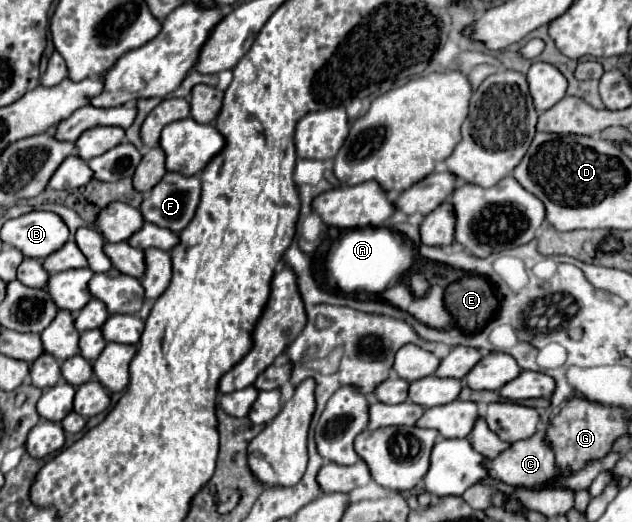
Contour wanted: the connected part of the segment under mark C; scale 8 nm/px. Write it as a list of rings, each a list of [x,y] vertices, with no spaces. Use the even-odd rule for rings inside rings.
[[[536,432],[532,438],[528,440],[520,440],[520,442],[512,442],[510,448],[506,448],[504,452],[500,452],[496,458],[486,458],[484,462],[488,474],[494,480],[500,480],[504,484],[512,484],[516,488],[526,488],[526,490],[540,490],[548,486],[550,478],[560,478],[556,466],[554,466],[554,454],[552,450],[546,446],[544,442],[544,432]]]

